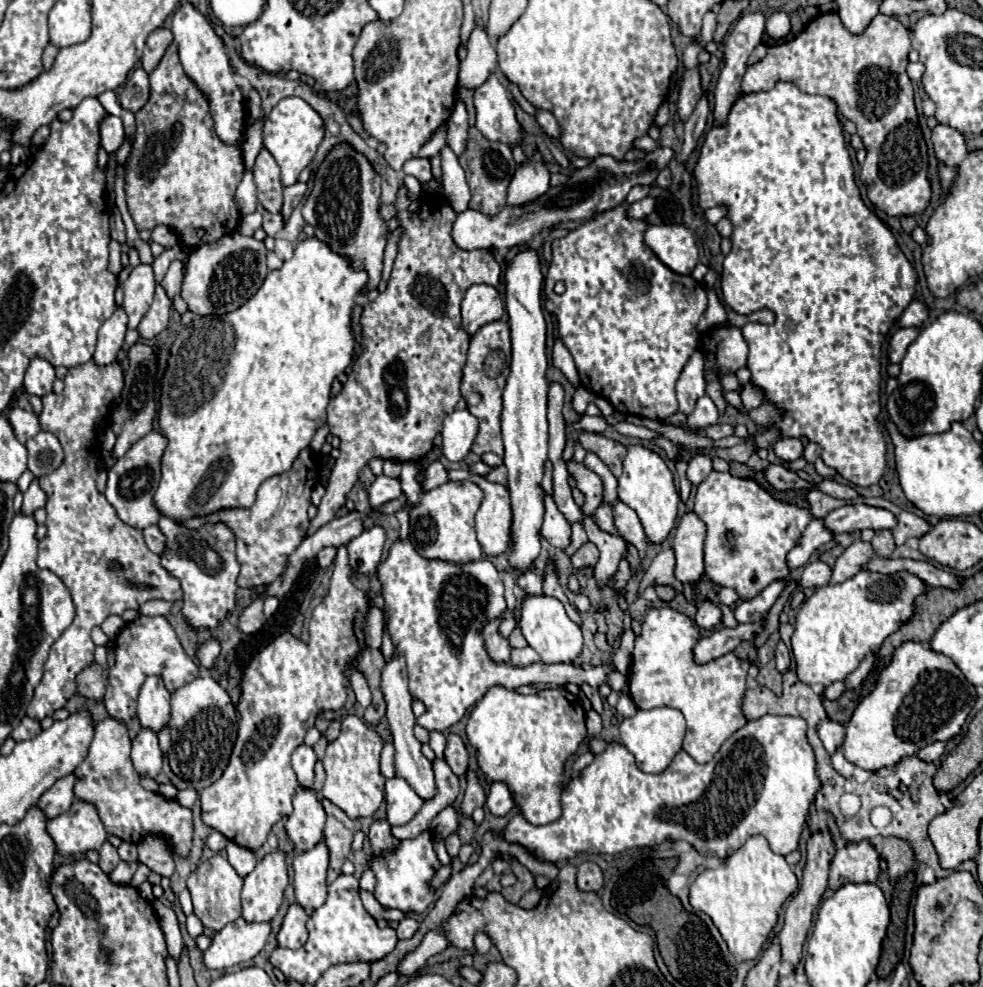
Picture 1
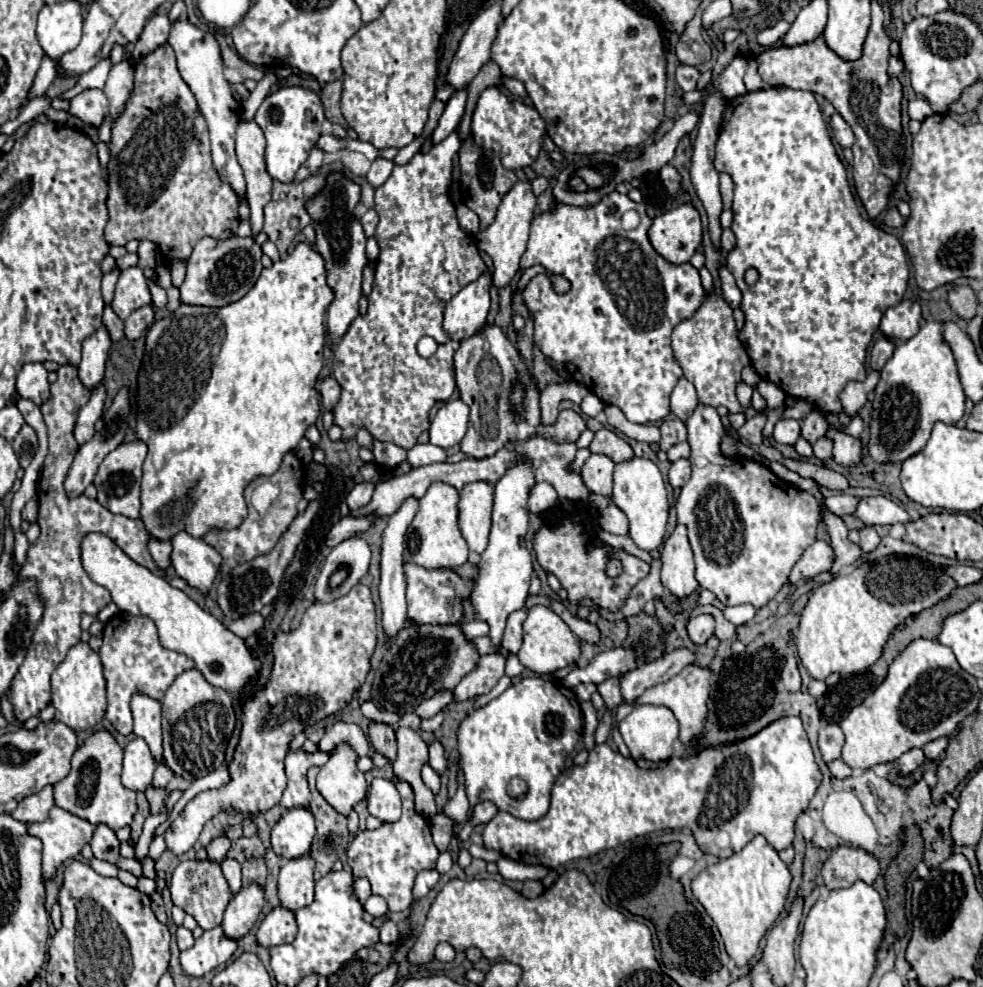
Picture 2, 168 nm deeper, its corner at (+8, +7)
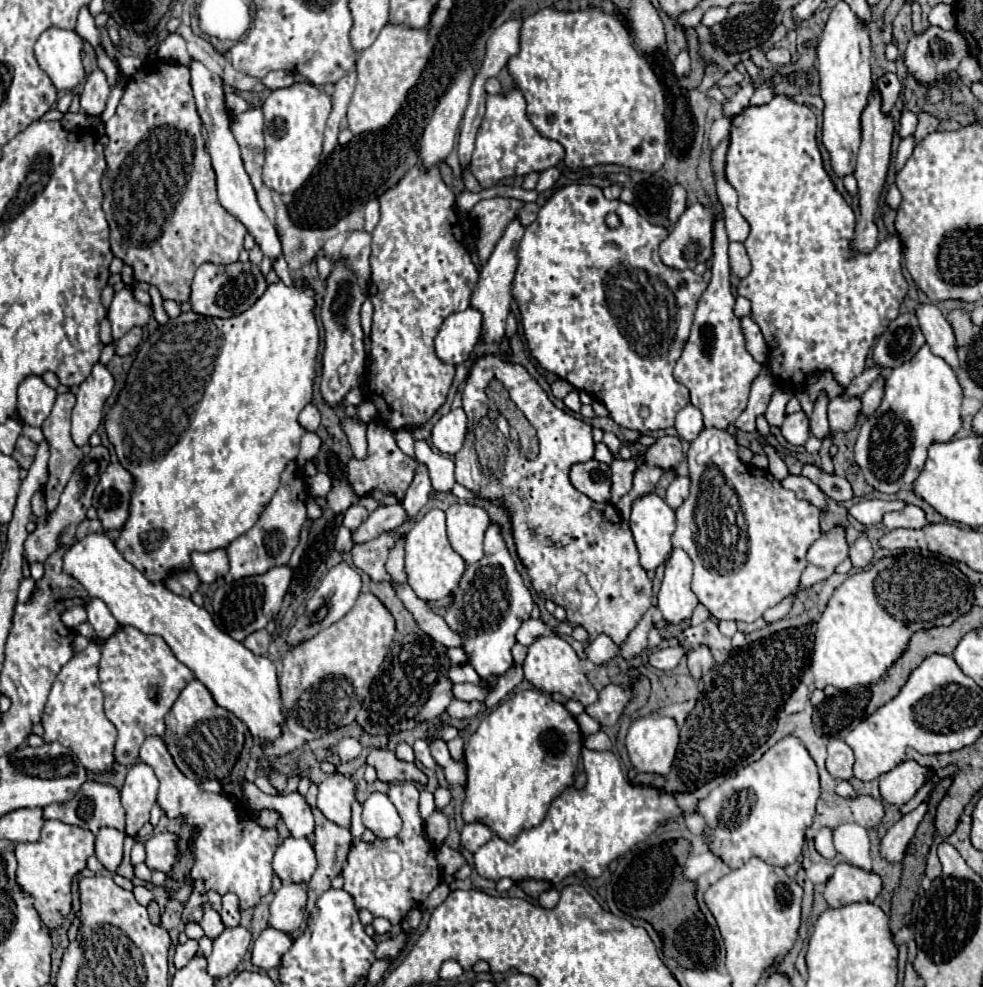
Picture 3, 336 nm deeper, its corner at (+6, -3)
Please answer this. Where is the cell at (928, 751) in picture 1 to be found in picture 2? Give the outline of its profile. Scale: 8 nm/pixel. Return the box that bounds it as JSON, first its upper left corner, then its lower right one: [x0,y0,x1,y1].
[896,748,924,778]

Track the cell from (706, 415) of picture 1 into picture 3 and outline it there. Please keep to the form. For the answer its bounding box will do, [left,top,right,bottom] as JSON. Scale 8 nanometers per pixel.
[672,428,820,622]

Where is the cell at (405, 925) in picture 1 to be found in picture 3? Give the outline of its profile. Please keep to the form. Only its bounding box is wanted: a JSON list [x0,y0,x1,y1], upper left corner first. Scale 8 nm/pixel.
[376,938,404,958]

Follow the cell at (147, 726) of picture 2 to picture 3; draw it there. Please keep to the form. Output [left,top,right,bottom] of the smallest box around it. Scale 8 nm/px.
[140,736,278,908]

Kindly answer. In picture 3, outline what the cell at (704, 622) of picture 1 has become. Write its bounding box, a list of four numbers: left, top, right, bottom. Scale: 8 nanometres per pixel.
[688,646,714,680]

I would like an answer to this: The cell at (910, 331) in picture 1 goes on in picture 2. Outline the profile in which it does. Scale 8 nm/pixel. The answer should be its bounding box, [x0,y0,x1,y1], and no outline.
[870,338,894,370]

